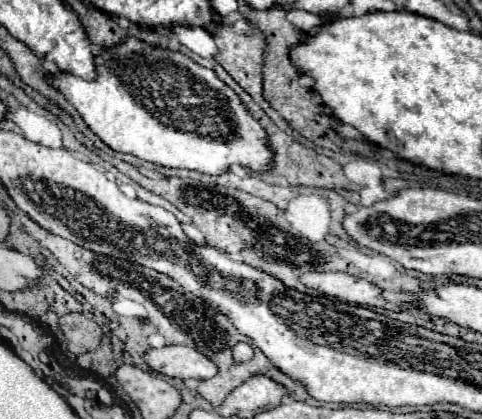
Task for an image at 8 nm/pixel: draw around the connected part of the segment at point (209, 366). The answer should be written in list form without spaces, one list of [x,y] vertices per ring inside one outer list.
[[[164,346],[152,348],[146,352],[146,362],[152,370],[162,372],[172,378],[198,378],[208,380],[216,376],[218,368],[212,360],[208,360],[202,352],[188,346]]]

